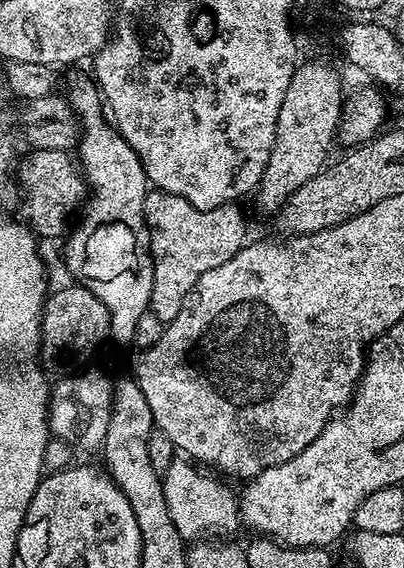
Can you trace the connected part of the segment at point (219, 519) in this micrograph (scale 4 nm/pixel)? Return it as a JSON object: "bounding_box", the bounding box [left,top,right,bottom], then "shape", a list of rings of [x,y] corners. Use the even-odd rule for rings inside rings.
{"bounding_box":[162,458,240,541],"shape":[[[175,458],[174,464],[162,475],[162,488],[164,489],[164,499],[168,501],[168,513],[172,513],[172,521],[176,524],[179,536],[187,541],[198,541],[209,531],[215,531],[215,536],[226,537],[229,531],[234,531],[240,527],[240,499],[234,495],[221,483],[221,478],[213,479],[201,466],[195,465],[189,458]]]}

